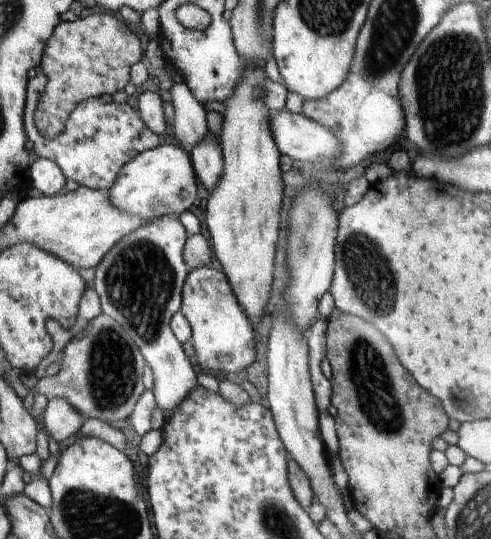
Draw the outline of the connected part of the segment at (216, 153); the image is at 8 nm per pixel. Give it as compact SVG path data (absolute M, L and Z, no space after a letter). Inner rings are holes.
M209 131L197 142L189 152L199 182L203 183L208 192L212 192L223 171L223 152L221 144Z

